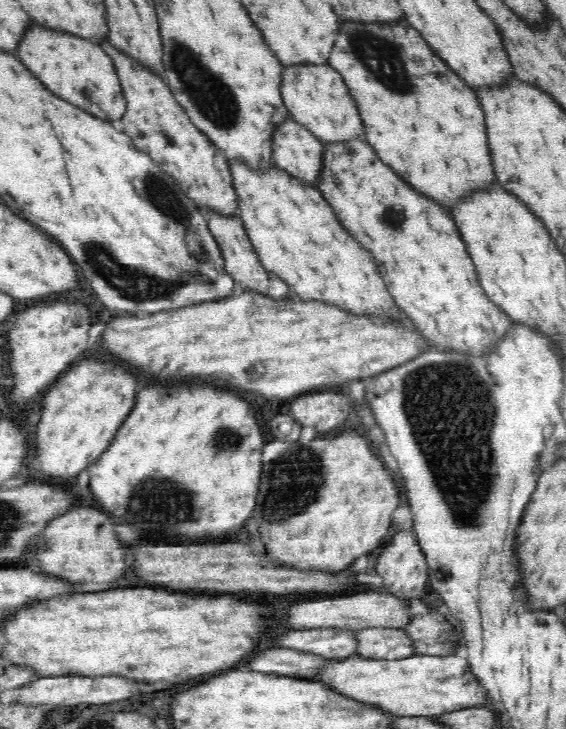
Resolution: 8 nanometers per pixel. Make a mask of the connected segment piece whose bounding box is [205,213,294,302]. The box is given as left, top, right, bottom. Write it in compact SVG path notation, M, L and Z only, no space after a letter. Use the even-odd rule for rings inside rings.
M215 213L205 215L208 218L208 226L220 245L225 260L225 269L234 280L236 296L242 296L242 294L246 294L246 292L266 294L266 292L272 290L272 294L266 294L266 296L272 296L272 300L276 300L276 302L288 302L288 300L292 300L294 294L290 292L289 285L281 284L280 278L277 275L268 272L268 270L264 268L264 265L259 259L257 250L254 248L254 245L252 245L252 241L240 218L221 217ZM274 290L280 290L280 294L276 294Z

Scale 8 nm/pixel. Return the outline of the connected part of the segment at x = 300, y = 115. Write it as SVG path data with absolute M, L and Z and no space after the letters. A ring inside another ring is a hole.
M296 66L284 74L284 104L291 118L308 128L324 144L348 144L354 140L366 142L366 126L360 116L360 108L350 94L340 72L330 66Z

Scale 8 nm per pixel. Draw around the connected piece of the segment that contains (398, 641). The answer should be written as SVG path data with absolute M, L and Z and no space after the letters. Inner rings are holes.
M402 629L359 630L353 637L356 654L365 659L396 660L413 655L411 642Z

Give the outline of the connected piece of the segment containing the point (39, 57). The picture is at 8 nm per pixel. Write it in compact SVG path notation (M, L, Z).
M34 28L26 34L18 58L22 64L58 98L74 104L92 116L119 125L127 110L127 100L114 61L104 48L72 38L68 34L56 36L54 32Z

